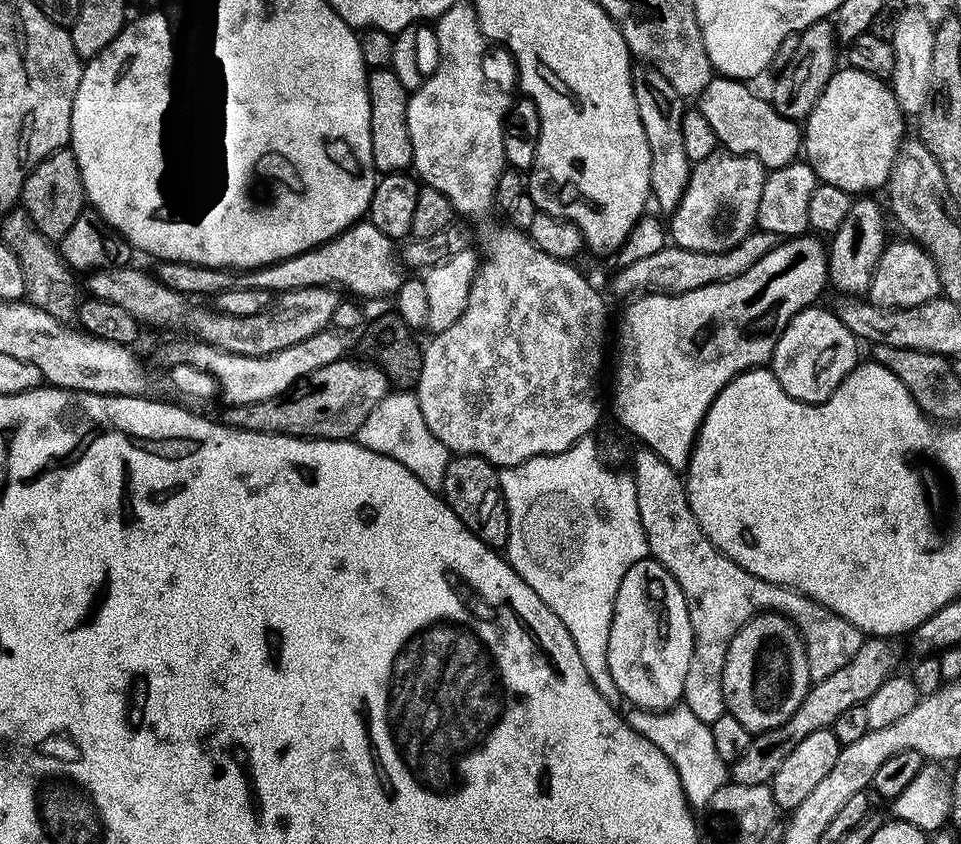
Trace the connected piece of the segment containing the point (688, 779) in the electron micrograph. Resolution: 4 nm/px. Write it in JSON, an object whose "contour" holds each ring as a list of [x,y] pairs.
{"contour":[[[682,702],[675,708],[659,712],[644,710],[639,715],[637,720],[631,721],[633,730],[646,737],[654,746],[658,746],[658,750],[662,750],[664,757],[674,766],[689,805],[696,810],[707,809],[714,798],[714,790],[730,780],[729,765],[720,760],[718,750],[714,750],[710,725],[697,718]]]}

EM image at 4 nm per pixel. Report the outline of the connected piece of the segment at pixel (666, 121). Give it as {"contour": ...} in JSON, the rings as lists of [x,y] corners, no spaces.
{"contour":[[[643,62],[633,67],[632,85],[638,102],[638,118],[642,118],[646,142],[650,146],[651,199],[661,208],[661,213],[672,214],[679,209],[684,193],[688,191],[688,180],[693,170],[682,142],[682,114],[686,111],[686,100],[678,94],[678,90],[674,90],[674,86],[670,86],[670,82],[666,82],[666,74],[658,74],[658,70]]]}

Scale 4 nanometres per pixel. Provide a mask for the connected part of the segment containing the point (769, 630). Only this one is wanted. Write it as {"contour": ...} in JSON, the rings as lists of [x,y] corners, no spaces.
{"contour":[[[761,612],[745,622],[738,634],[734,634],[722,666],[722,694],[727,715],[738,718],[748,732],[759,734],[777,728],[794,714],[794,710],[798,710],[801,698],[812,683],[804,642],[792,621],[785,616],[779,616],[777,612]]]}

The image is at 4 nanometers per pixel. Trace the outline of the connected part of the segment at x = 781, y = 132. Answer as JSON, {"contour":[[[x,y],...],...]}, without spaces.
{"contour":[[[719,74],[713,75],[712,80],[701,90],[698,97],[698,107],[701,114],[710,122],[714,134],[718,134],[720,144],[727,151],[736,152],[739,156],[758,158],[758,162],[768,170],[793,163],[802,152],[801,125],[797,121],[782,118],[782,114],[778,114],[778,110],[774,110],[774,106],[765,97],[763,100],[762,97],[755,96],[748,88],[751,87],[747,83],[730,80],[727,76]]]}

